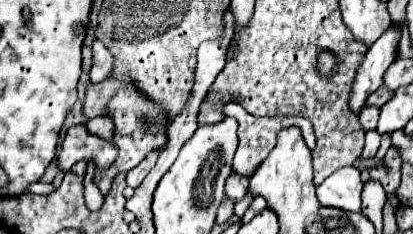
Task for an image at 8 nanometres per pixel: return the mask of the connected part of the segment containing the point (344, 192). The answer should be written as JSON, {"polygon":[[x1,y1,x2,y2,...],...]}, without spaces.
{"polygon":[[353,167,337,169,317,187,317,201,323,207,335,207,343,211,361,211,363,183]]}

